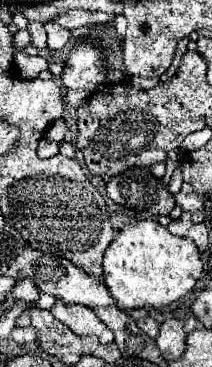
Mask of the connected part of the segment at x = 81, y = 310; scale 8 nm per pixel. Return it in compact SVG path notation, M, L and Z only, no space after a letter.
M60 299L50 309L56 319L60 319L68 329L72 329L76 335L96 335L100 343L112 343L114 333L94 315L92 309L84 305L66 305Z

